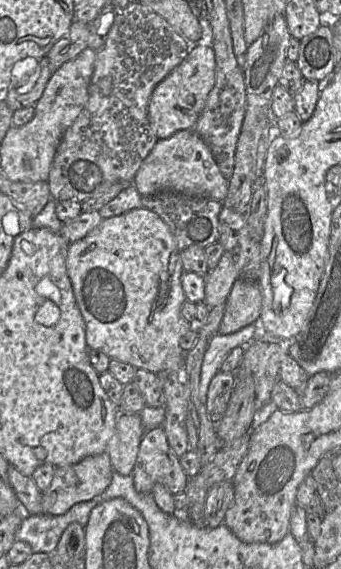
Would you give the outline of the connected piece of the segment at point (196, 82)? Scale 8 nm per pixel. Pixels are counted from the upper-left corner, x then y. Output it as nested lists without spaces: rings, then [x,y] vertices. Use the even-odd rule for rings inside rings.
[[[191,44],[187,57],[154,88],[148,103],[151,127],[159,139],[167,139],[180,130],[192,130],[204,110],[215,85],[215,53],[209,45]]]

